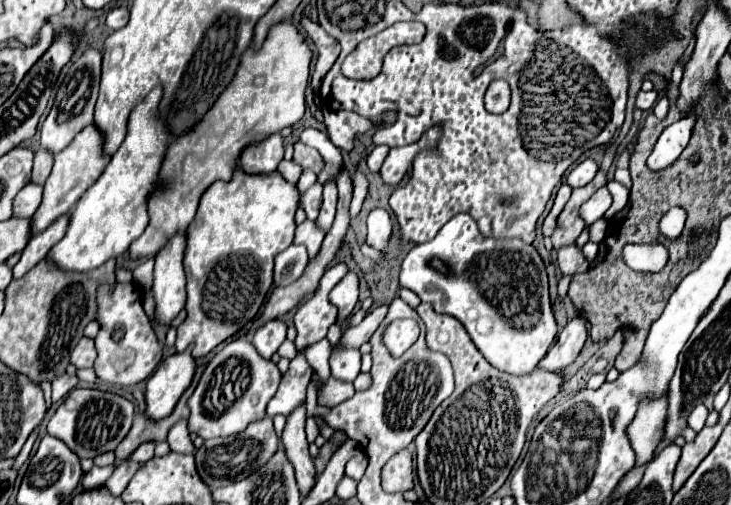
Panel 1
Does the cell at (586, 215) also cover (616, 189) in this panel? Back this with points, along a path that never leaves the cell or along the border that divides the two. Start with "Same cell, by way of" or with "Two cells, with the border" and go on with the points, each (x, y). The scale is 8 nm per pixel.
Two cells, with the border (604, 217), (605, 213), (609, 210), (609, 207), (611, 207), (612, 205), (612, 195), (611, 193), (609, 193), (609, 190), (606, 186)

